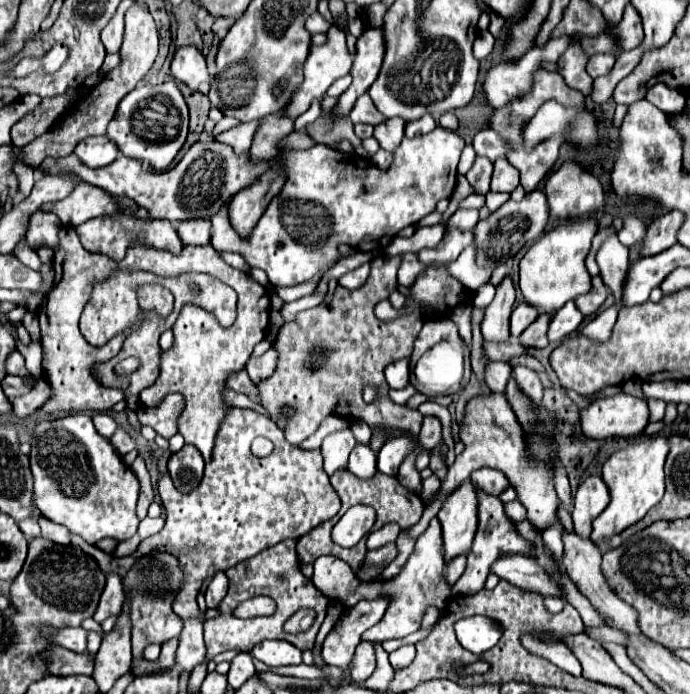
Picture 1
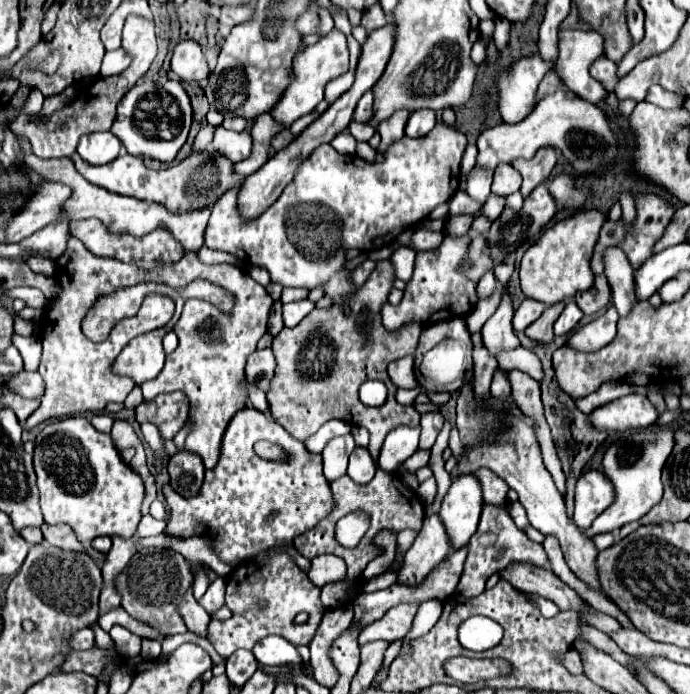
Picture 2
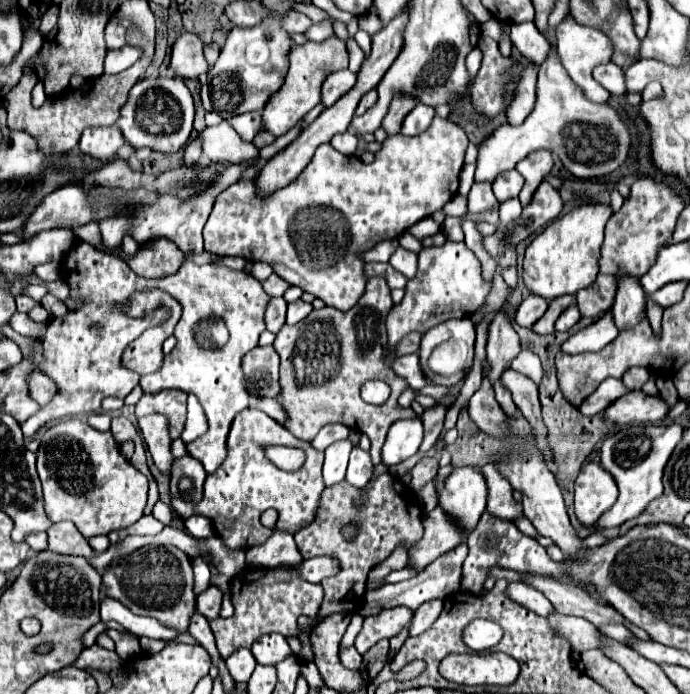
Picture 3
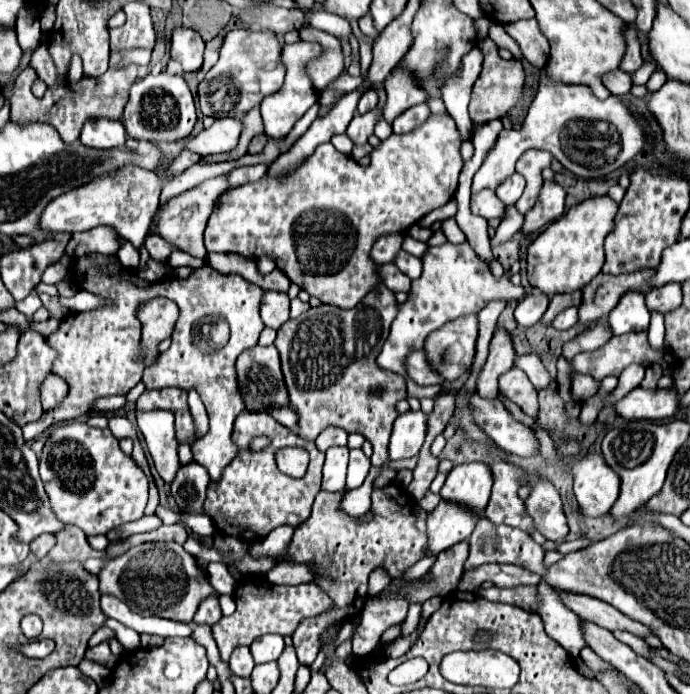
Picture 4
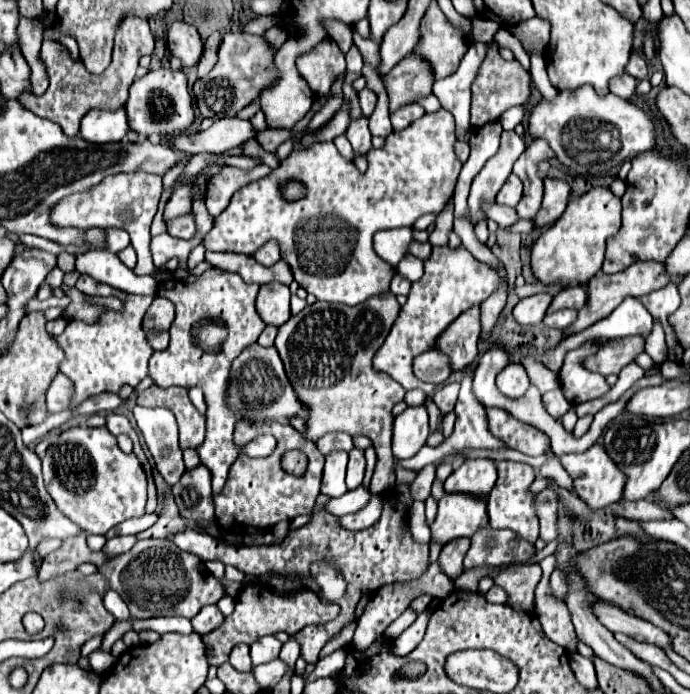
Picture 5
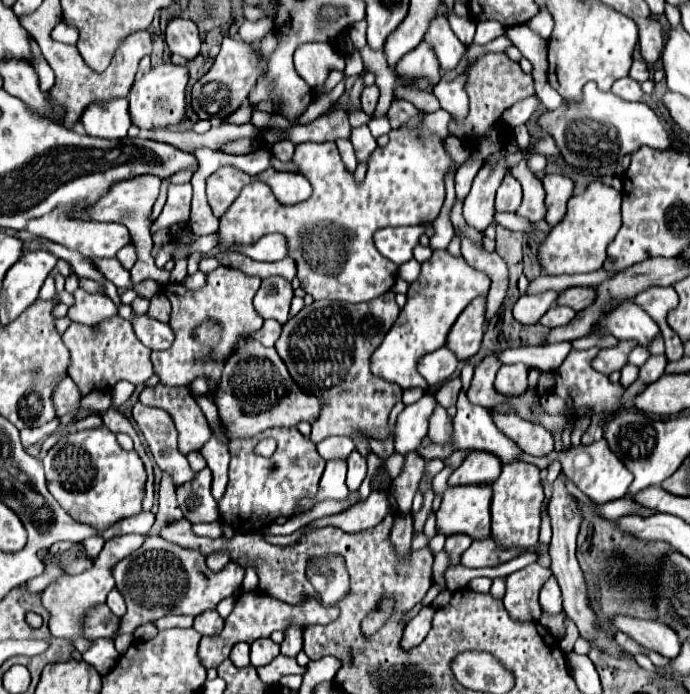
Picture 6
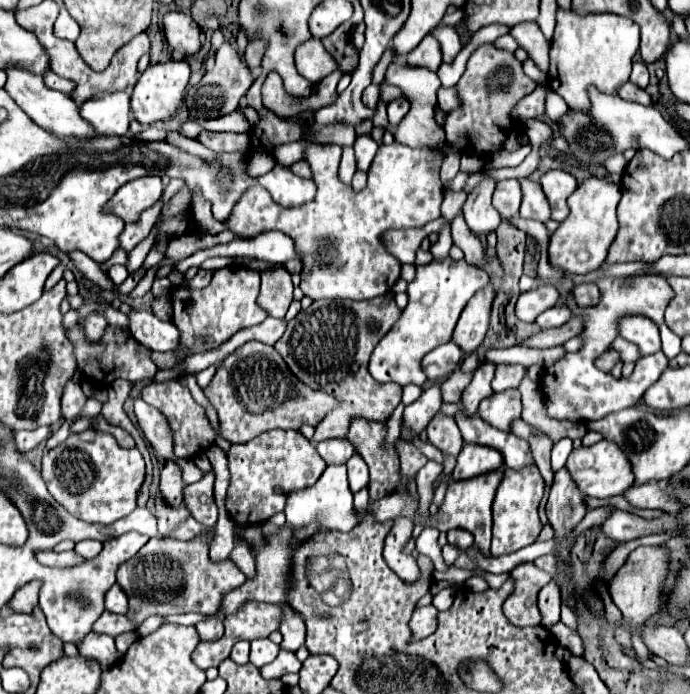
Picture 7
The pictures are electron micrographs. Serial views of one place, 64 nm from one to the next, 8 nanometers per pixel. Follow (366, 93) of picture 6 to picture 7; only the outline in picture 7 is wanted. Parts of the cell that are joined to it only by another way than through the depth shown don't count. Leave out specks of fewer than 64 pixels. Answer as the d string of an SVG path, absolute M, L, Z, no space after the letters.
M370 84L366 90L364 90L364 94L362 94L362 102L368 106L368 108L376 108L376 104L378 104L378 98L380 98L380 86L378 84Z

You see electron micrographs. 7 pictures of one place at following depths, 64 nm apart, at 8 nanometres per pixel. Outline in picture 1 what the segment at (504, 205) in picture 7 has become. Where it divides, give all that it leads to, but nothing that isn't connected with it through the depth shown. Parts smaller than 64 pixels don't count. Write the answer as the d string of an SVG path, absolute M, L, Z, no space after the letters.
M498 158L494 162L492 172L492 192L512 192L520 184L520 174L506 158Z

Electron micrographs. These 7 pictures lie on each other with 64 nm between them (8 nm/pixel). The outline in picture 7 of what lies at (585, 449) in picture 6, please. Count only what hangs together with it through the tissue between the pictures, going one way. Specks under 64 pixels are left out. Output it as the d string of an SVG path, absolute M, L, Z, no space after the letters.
M600 440L594 446L574 448L566 460L566 470L570 472L572 480L580 488L580 492L586 496L592 496L592 498L606 500L606 498L624 494L634 484L632 466L628 464L628 458L610 440Z

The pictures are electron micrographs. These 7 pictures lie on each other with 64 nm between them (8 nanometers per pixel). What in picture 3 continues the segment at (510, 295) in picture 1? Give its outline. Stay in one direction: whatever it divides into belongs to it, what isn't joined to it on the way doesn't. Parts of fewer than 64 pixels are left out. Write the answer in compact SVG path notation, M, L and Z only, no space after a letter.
M502 308L488 324L486 354L492 366L488 374L492 382L501 377L518 352L520 352L520 338L510 324L510 316Z

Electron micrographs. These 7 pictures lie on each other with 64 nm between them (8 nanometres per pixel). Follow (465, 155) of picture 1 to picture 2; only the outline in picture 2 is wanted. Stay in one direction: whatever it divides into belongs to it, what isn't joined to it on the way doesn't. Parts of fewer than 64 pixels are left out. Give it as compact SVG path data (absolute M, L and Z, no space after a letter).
M468 144L466 146L466 150L464 150L464 156L462 156L462 162L460 162L460 172L464 174L464 172L470 172L472 168L474 168L474 164L476 164L476 146L474 144Z

